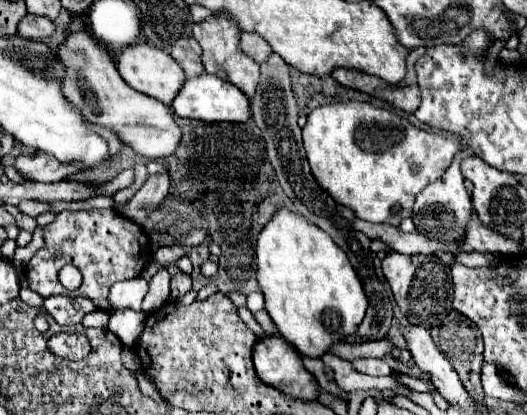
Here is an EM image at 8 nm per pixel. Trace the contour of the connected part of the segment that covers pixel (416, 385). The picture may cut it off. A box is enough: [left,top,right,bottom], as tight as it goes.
[398,373,433,393]

